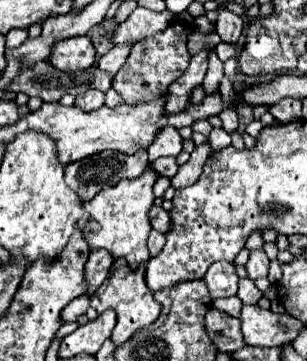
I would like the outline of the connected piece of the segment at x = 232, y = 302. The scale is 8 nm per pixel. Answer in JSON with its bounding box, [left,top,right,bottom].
[213,295,243,317]

